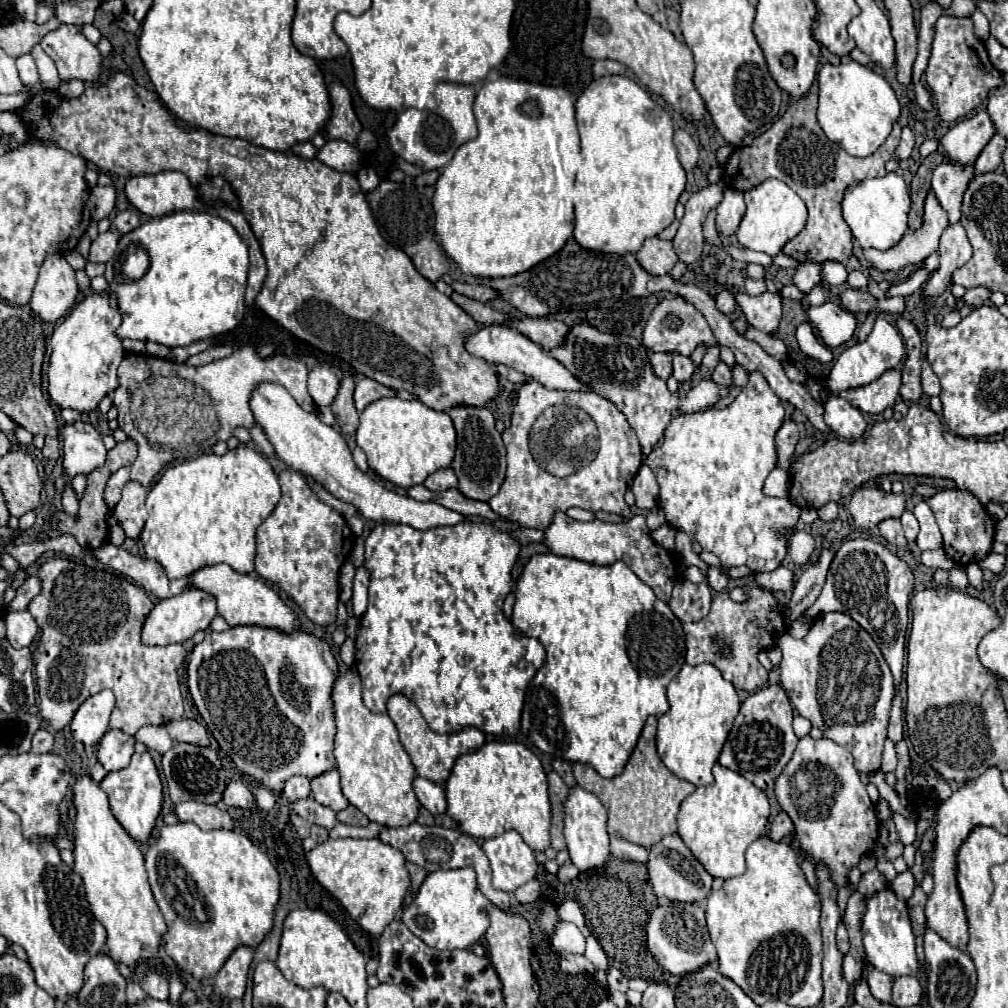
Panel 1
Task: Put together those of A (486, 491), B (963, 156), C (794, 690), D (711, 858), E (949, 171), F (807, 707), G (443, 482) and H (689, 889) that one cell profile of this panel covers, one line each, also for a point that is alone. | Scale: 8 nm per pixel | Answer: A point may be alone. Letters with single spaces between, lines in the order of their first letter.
A
B
C F
D
E
G
H

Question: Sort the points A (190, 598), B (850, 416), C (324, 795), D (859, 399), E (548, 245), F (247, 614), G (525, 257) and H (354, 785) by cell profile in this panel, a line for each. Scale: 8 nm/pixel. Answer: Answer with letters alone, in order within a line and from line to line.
A
B
C
D
E G
F
H

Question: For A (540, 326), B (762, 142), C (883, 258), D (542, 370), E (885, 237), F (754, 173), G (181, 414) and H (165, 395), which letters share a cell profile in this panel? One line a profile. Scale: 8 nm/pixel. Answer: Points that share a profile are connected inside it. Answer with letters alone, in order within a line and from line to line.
A
B F
C
D
E
G H

